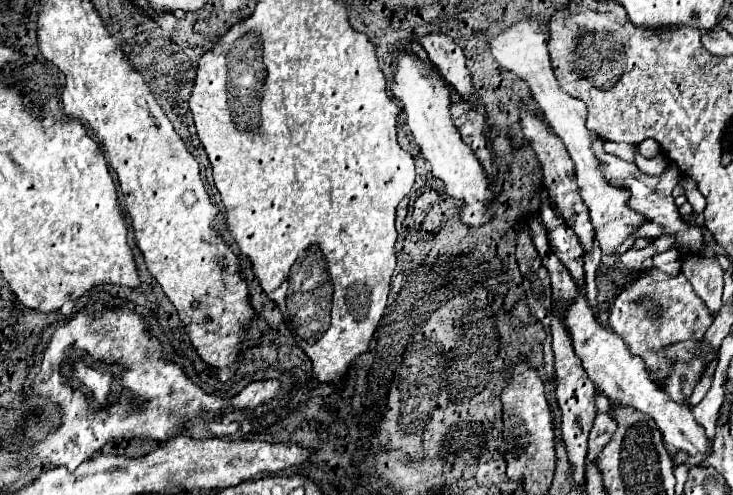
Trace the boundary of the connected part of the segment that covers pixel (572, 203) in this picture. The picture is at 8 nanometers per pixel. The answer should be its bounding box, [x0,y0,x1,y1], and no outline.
[521,111,595,253]

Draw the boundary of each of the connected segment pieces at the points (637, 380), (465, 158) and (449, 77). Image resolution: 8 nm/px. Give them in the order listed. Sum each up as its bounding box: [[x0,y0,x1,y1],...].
[[565,297,713,459],[391,53,491,227],[419,33,477,103]]

